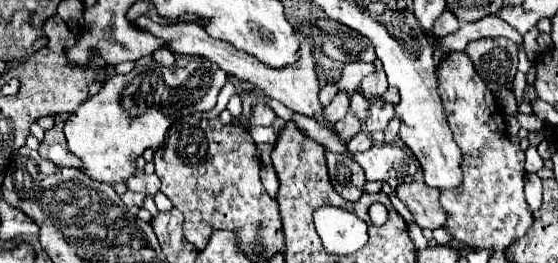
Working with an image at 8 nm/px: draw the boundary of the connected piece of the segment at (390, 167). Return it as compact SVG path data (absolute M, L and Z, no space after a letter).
M374 145L364 153L352 155L364 169L368 181L386 181L390 177L408 177L416 173L416 159L410 151L394 145Z

